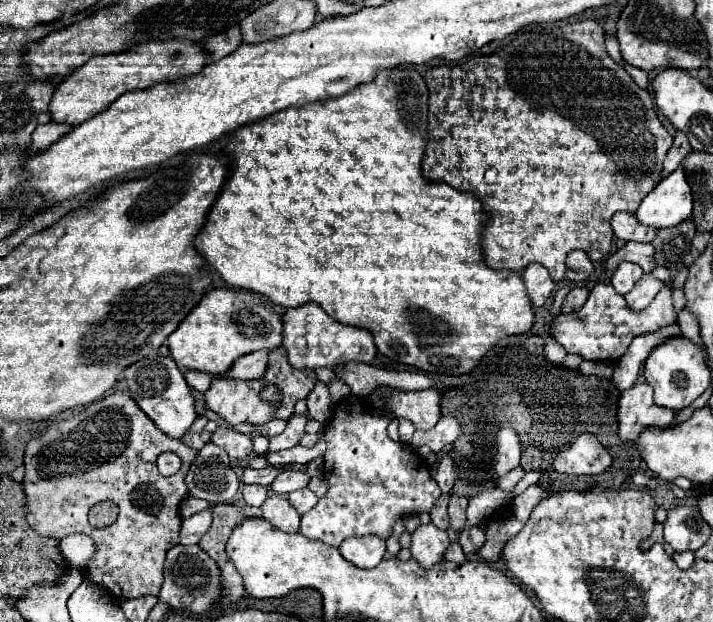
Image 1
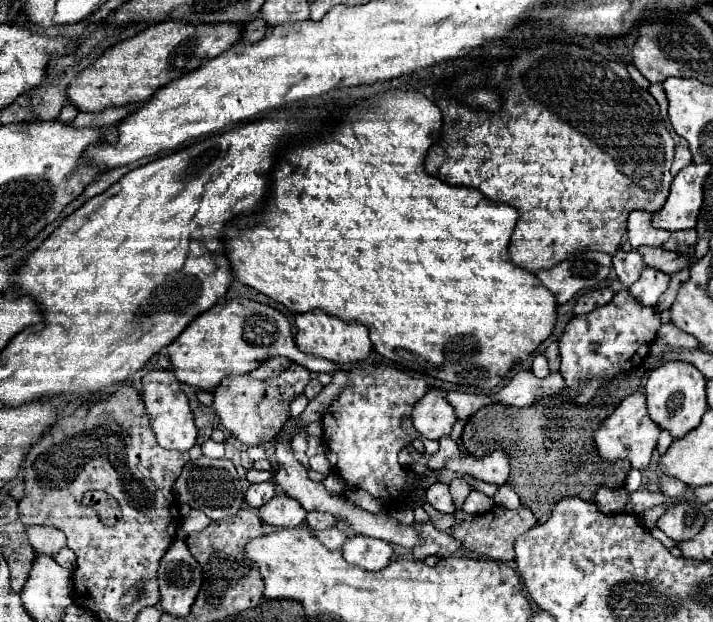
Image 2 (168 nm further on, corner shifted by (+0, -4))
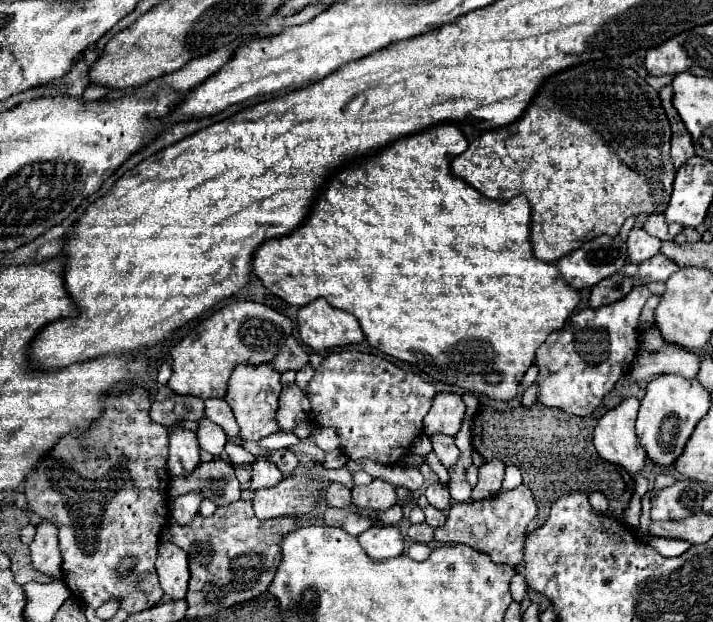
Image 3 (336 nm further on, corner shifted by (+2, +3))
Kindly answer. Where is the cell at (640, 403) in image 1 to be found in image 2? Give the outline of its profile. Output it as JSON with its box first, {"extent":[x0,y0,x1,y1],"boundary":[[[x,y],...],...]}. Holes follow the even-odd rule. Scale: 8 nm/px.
{"extent":[594,392,660,470],"boundary":[[[634,392],[634,394],[630,394],[622,400],[622,404],[614,410],[614,414],[610,418],[606,418],[602,422],[602,426],[596,432],[594,440],[596,440],[596,450],[604,460],[608,460],[608,462],[612,462],[612,460],[630,460],[632,468],[646,470],[650,466],[650,458],[652,458],[654,448],[656,448],[658,436],[660,436],[660,428],[658,428],[658,424],[654,424],[648,418],[644,394]]]}

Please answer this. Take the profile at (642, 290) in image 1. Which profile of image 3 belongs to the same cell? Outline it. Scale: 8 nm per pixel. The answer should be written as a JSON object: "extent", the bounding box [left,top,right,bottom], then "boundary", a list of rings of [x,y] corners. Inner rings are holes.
{"extent":[638,255,678,285],"boundary":[[[654,255],[648,261],[638,265],[638,277],[644,285],[654,283],[654,281],[668,281],[668,277],[676,271],[678,267],[668,261],[664,255]]]}

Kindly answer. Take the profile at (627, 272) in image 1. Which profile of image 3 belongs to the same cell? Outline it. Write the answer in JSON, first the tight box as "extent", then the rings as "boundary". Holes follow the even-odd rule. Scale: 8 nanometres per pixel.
{"extent":[628,225,660,263],"boundary":[[[636,225],[630,235],[628,235],[628,263],[642,263],[648,257],[656,255],[660,251],[660,241],[656,237],[650,237],[648,233],[644,233],[644,229],[640,225]]]}

